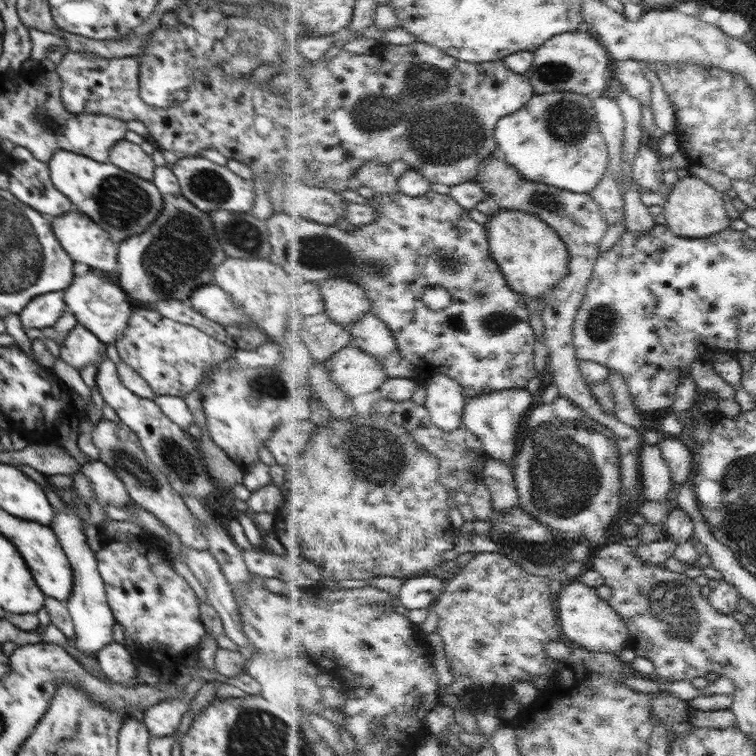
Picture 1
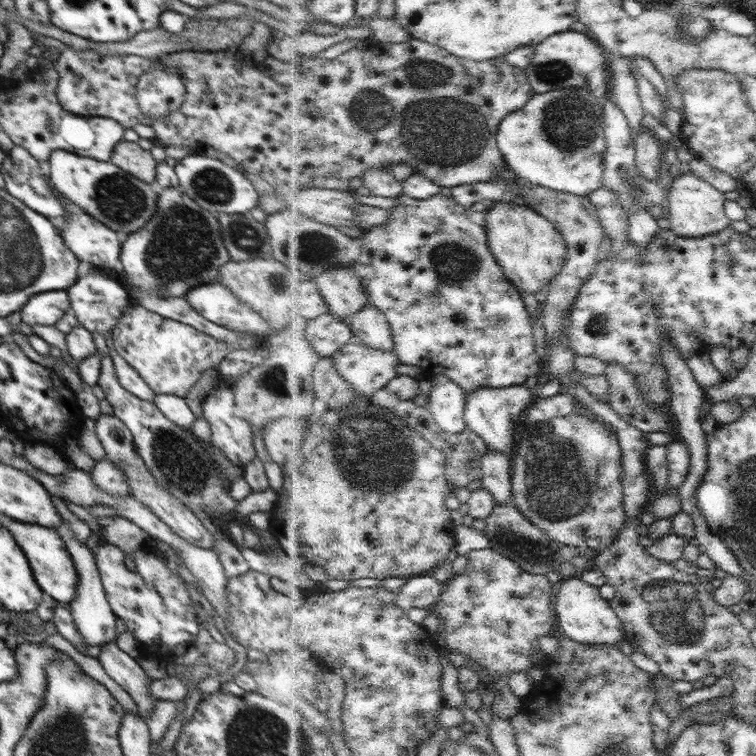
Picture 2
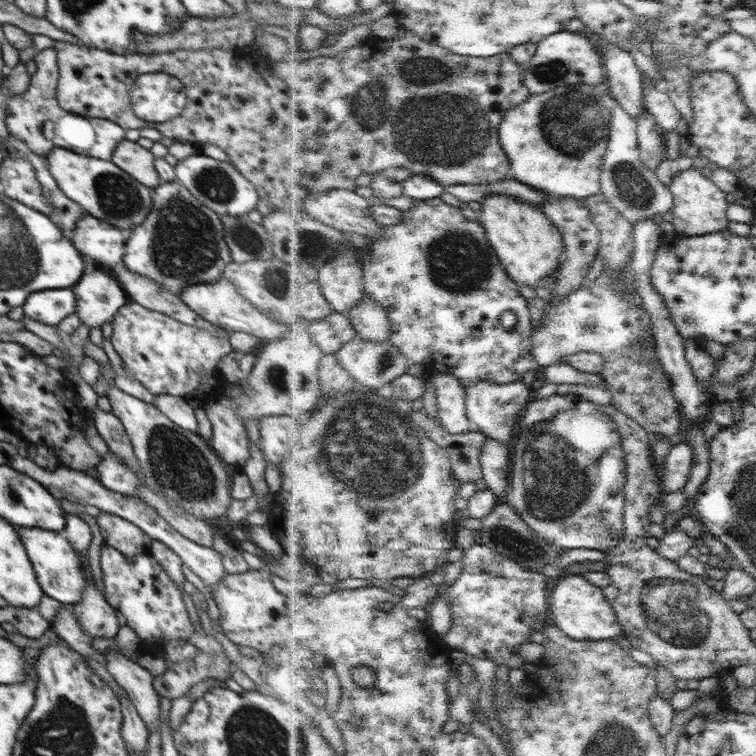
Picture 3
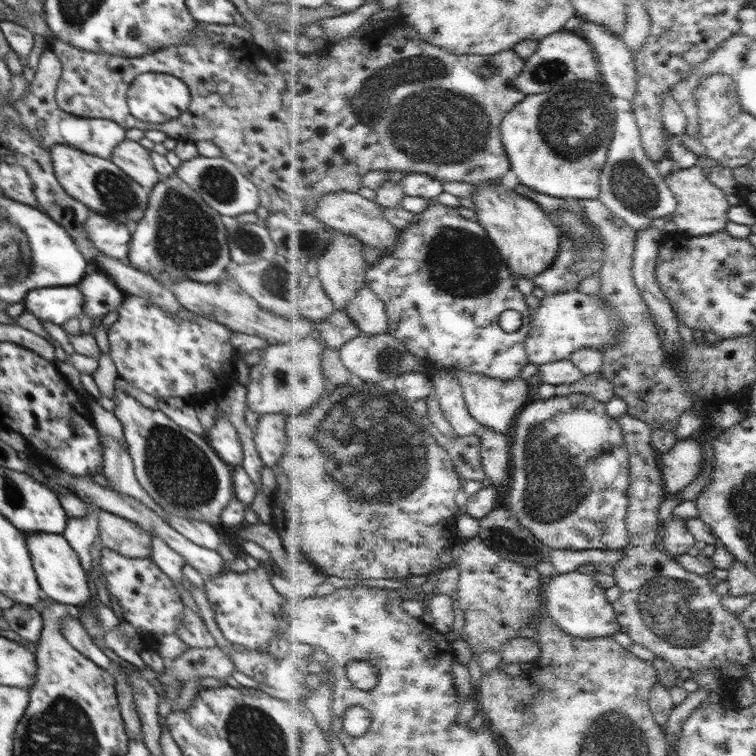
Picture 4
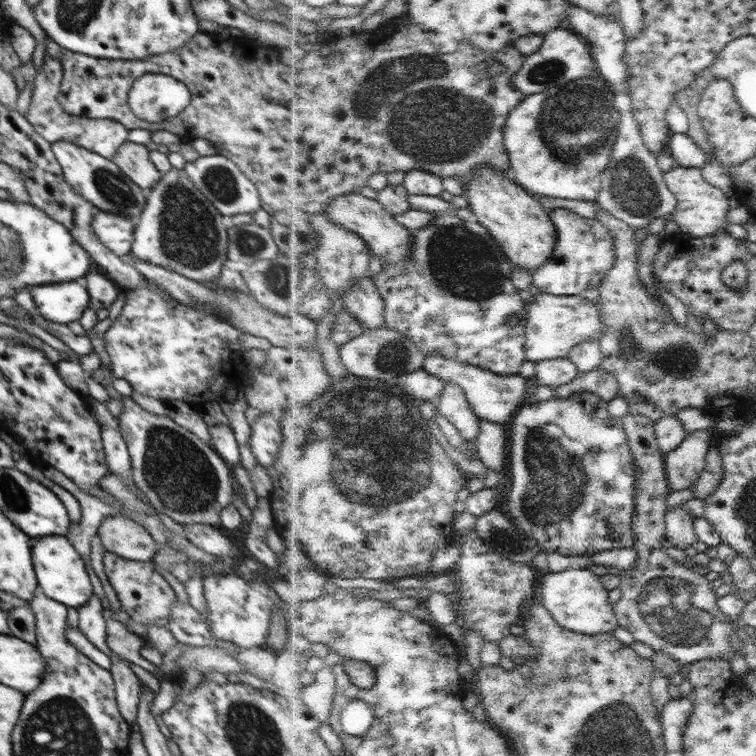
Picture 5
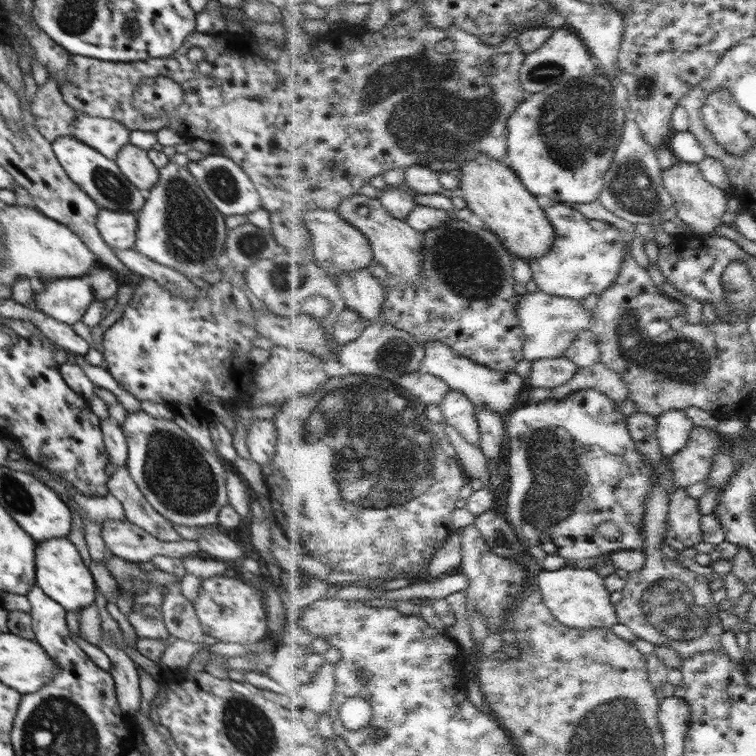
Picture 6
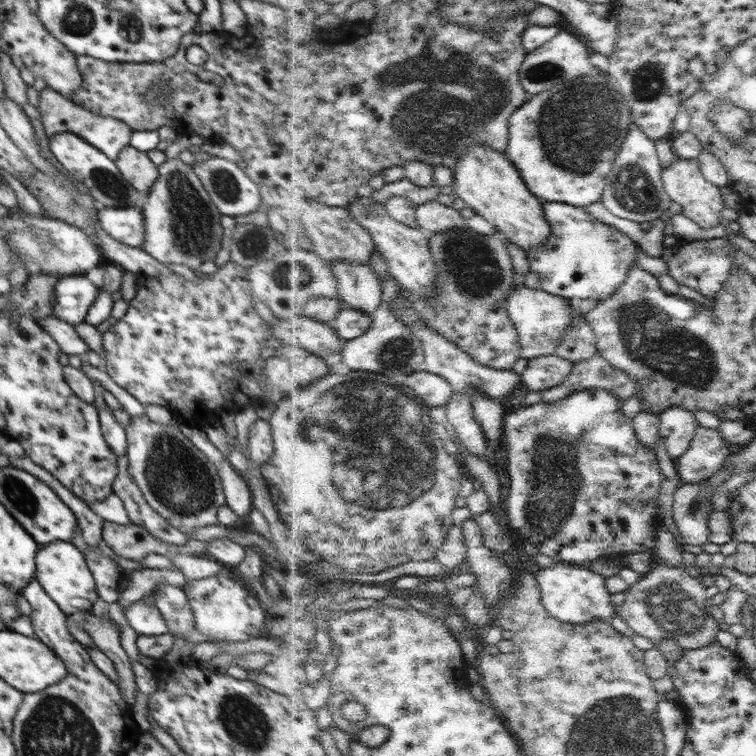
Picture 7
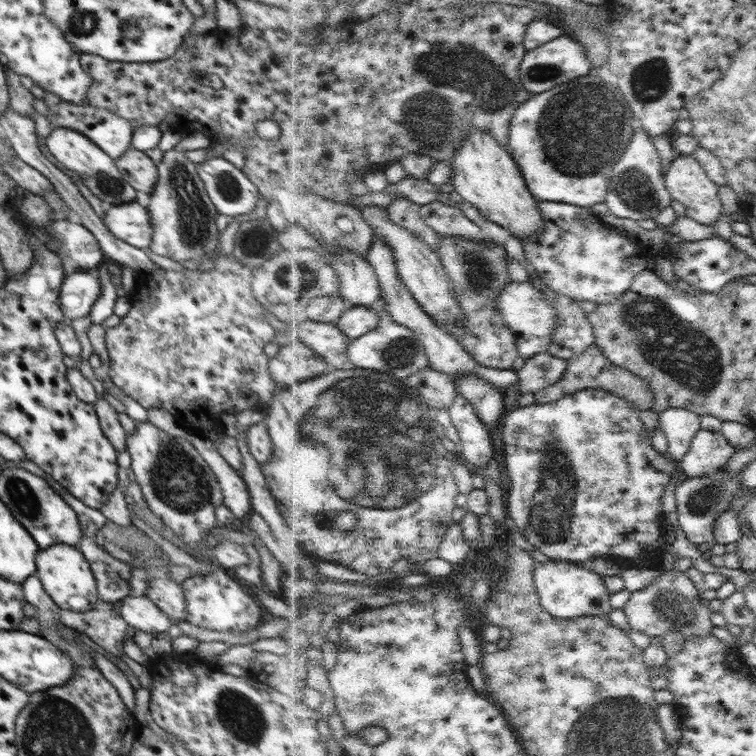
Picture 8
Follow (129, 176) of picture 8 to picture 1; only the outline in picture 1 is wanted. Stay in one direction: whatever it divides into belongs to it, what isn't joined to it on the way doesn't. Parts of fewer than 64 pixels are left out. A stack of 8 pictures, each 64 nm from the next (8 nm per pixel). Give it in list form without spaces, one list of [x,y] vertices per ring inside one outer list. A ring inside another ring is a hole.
[[[125,138],[112,146],[108,160],[118,168],[148,181],[153,180],[153,172],[157,167],[152,157],[144,152],[140,145],[127,141]]]

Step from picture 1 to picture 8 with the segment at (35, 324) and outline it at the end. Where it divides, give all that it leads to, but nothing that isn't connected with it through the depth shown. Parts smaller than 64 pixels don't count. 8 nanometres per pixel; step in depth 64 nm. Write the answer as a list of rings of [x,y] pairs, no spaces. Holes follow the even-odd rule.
[[[79,270],[65,276],[58,300],[68,321],[89,314],[102,294],[102,285],[90,271]]]

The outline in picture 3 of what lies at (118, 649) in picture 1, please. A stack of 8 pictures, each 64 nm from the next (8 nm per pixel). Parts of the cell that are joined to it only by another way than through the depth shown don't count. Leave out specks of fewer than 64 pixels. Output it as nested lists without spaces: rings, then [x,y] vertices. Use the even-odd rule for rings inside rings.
[[[112,648],[104,652],[105,667],[126,691],[149,732],[156,728],[161,698],[153,685],[153,675]]]

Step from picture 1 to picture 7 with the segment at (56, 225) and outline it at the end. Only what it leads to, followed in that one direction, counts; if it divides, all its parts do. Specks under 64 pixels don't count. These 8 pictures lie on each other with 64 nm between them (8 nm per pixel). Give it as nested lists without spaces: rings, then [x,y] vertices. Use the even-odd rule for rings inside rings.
[[[106,207],[98,211],[96,216],[106,231],[114,240],[133,247],[142,246],[144,242],[144,217],[142,208],[136,207]]]

